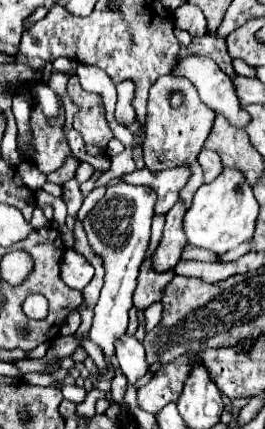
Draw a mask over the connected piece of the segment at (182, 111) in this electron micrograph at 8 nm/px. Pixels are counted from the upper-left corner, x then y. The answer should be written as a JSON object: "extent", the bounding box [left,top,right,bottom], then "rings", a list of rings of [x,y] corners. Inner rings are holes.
{"extent":[144,75,216,209],"rings":[[[172,75],[160,77],[152,87],[150,87],[150,97],[148,97],[148,117],[146,117],[146,141],[144,141],[144,161],[150,171],[164,171],[172,167],[182,167],[186,165],[190,169],[190,179],[180,191],[180,201],[186,205],[186,209],[192,203],[194,193],[198,187],[204,183],[202,179],[202,167],[198,165],[198,153],[212,129],[216,113],[208,109],[196,89],[186,81],[186,79],[176,79]],[[172,93],[182,93],[182,105],[172,107],[170,97]]]}

